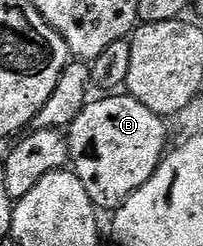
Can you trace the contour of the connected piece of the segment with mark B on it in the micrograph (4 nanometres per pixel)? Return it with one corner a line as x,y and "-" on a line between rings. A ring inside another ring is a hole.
102,95
99,101
91,100
68,126
72,172
84,183
88,199
95,209
113,211
158,170
167,152
166,125
144,103
129,95

